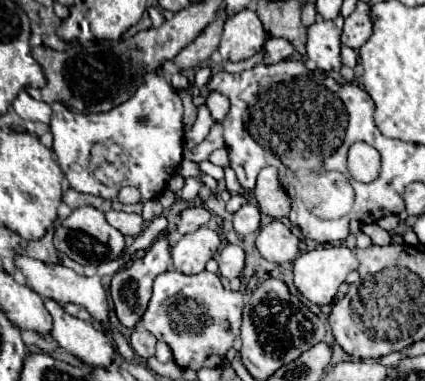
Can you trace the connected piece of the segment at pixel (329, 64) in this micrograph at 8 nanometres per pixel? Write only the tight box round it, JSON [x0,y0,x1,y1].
[307,18,343,70]

